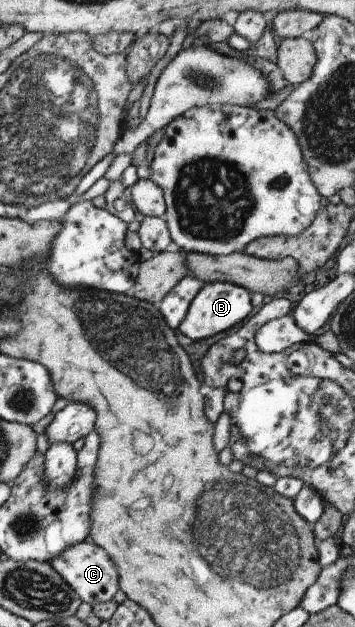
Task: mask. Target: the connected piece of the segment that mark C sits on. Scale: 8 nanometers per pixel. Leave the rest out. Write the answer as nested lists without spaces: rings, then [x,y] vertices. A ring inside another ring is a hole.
[[[91,540],[72,544],[71,547],[67,547],[59,556],[52,558],[49,564],[78,594],[82,602],[87,602],[87,604],[92,606],[109,602],[117,594],[117,590],[120,589],[118,585],[118,572],[111,557],[103,548],[97,546]]]

